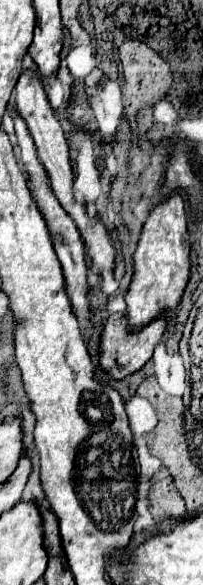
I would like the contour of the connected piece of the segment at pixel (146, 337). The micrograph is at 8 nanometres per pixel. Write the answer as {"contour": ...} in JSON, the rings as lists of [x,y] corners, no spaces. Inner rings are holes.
{"contour":[[[112,313],[100,333],[100,367],[104,373],[108,373],[112,379],[124,379],[138,371],[150,357],[154,347],[160,343],[166,329],[166,319],[160,317],[146,325],[144,331],[128,331],[128,319],[124,313]]]}

